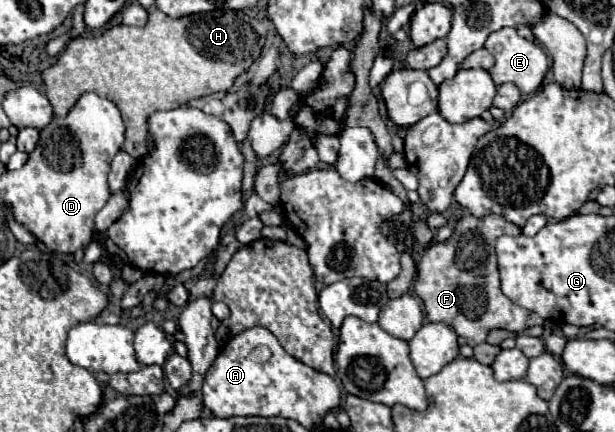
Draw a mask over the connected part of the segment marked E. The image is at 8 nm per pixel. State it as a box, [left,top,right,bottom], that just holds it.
[485,27,549,95]

